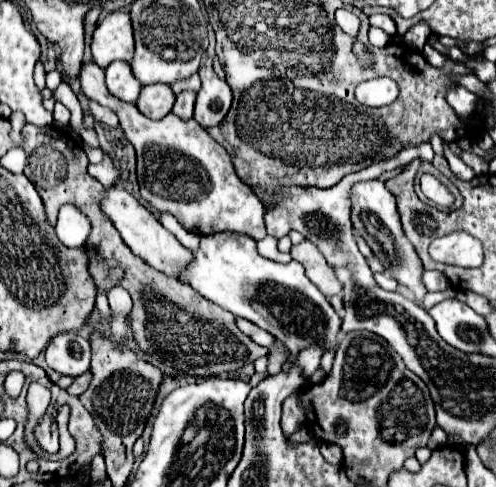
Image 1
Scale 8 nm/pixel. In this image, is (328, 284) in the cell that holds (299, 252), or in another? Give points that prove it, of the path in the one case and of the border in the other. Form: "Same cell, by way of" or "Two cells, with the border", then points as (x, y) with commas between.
Same cell, by way of (316, 265)

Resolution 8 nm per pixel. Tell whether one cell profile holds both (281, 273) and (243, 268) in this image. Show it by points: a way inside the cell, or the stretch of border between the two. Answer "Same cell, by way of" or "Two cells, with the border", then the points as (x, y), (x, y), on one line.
Same cell, by way of (262, 270)

